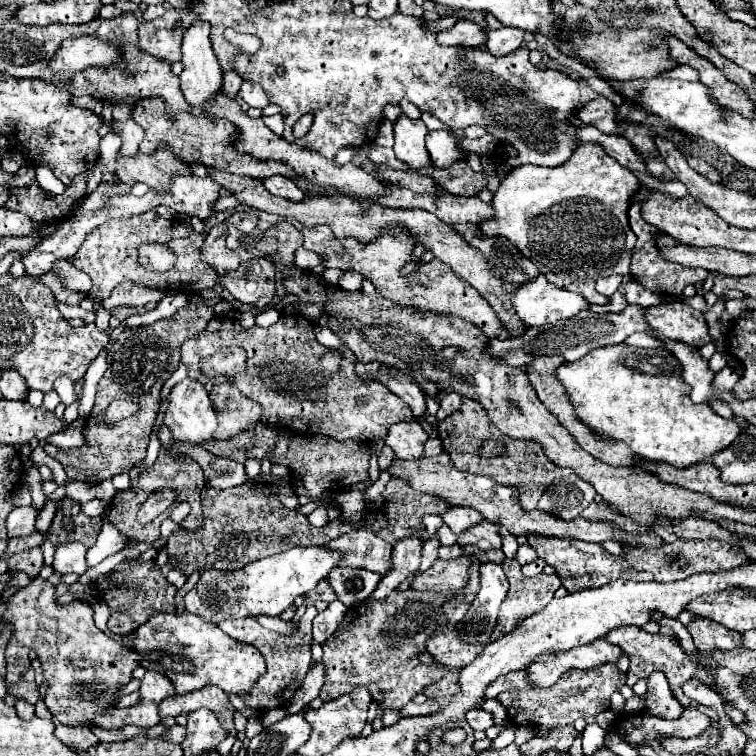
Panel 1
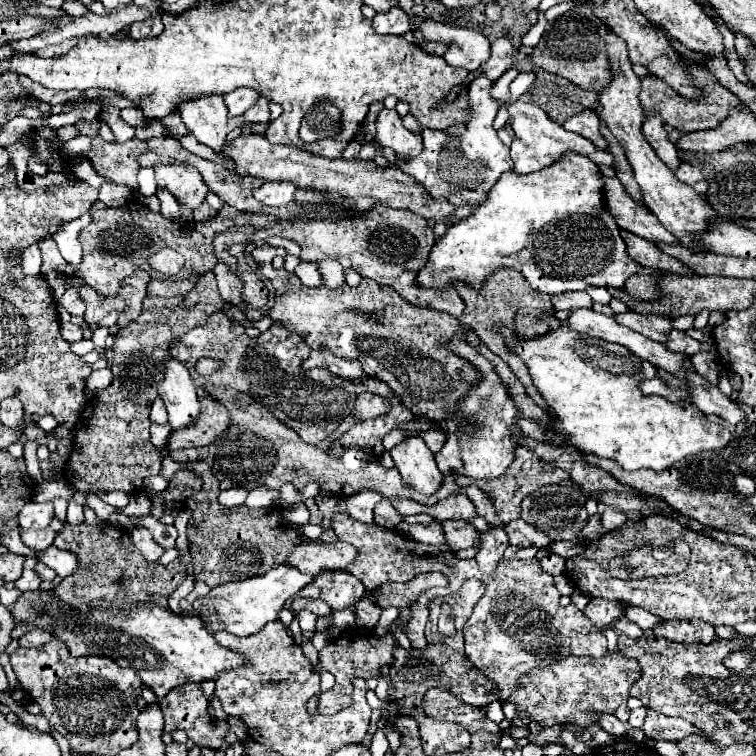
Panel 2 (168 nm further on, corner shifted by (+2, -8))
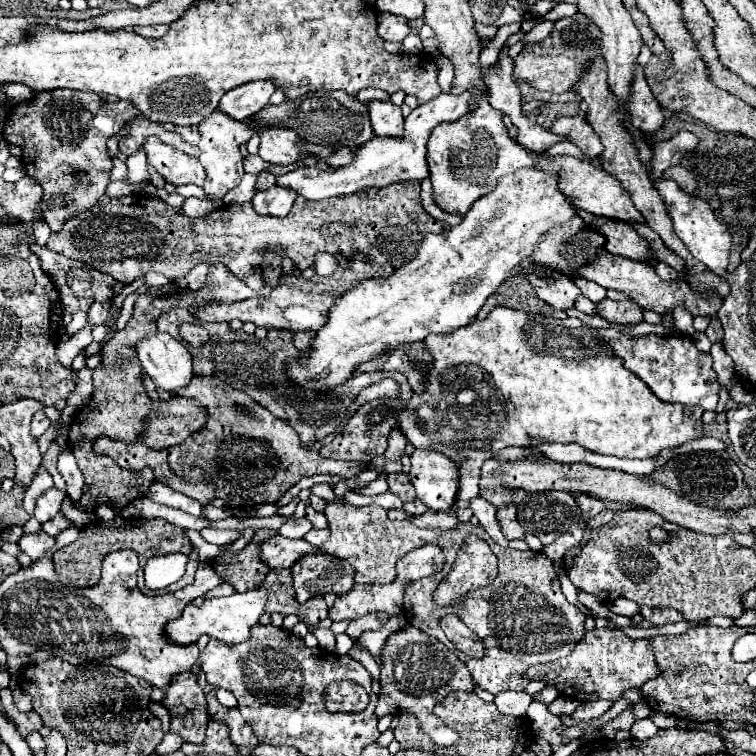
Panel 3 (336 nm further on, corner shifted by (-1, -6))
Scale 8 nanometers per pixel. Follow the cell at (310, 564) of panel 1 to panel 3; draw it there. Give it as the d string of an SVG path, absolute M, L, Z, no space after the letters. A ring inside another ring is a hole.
M256 588L256 590L248 590L244 594L232 594L228 598L208 598L202 602L202 606L194 606L188 604L182 610L182 616L168 622L168 626L164 628L166 638L170 638L172 644L196 644L198 638L202 634L222 640L226 644L238 644L250 638L250 628L254 624L258 624L258 618L264 614L264 604L266 604L266 590L264 588Z

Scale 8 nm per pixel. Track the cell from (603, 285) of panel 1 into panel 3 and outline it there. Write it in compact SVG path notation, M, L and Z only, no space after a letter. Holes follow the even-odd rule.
M574 278L572 282L580 288L580 292L582 292L588 300L592 300L592 302L596 302L596 304L606 298L606 290L604 290L602 286L598 286L596 282L590 282L590 280L584 280L584 278Z

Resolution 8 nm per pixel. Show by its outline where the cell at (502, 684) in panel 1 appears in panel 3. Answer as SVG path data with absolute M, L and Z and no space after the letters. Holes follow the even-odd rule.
M406 628L400 634L392 634L382 648L380 660L382 660L382 674L380 674L382 690L376 706L376 716L378 718L386 714L398 716L398 712L414 714L422 724L422 732L428 734L434 740L434 744L438 746L454 744L456 738L450 738L452 732L438 718L434 718L432 708L446 694L450 694L450 690L452 692L474 690L474 680L468 674L468 668L464 666L464 662L460 662L458 656L450 652L444 644L440 644L436 638L430 638L418 628Z

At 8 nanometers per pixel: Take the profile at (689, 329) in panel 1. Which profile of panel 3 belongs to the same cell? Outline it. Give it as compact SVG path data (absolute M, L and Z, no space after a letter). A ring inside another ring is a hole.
M604 298L604 302L596 304L596 314L608 322L616 324L638 324L642 322L642 308L636 302L614 302L610 298Z

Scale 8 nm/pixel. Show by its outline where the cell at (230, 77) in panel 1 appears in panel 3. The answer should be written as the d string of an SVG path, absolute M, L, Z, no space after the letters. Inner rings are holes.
M256 80L256 82L236 86L234 90L226 92L222 96L218 110L228 114L234 120L244 122L268 104L274 90L276 90L276 86L268 80Z

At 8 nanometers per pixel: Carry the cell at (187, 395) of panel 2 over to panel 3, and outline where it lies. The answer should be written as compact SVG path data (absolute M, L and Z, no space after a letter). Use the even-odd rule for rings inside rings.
M158 332L136 344L136 356L154 384L166 392L176 392L192 380L190 352L170 334Z

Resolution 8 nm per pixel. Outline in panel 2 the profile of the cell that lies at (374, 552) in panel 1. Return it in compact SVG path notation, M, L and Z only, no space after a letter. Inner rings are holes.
M339 540L335 544L323 544L323 542L299 544L293 550L293 554L287 558L287 562L295 568L301 568L301 572L309 572L317 576L319 572L347 570L355 558L357 552L353 544L345 544Z

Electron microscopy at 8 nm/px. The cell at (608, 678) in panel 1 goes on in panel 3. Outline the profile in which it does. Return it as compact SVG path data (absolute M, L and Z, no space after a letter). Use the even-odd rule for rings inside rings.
M594 628L592 632L584 634L584 638L576 644L570 656L554 660L550 664L532 666L524 676L528 680L542 680L546 684L554 684L562 696L570 696L580 702L592 702L596 698L618 700L624 690L632 686L642 686L644 682L656 678L658 664L648 638L634 640L628 638L622 630Z

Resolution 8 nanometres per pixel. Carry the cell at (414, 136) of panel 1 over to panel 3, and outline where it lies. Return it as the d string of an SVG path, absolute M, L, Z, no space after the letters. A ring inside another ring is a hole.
M380 100L368 102L368 112L370 112L370 122L372 128L378 136L400 136L404 130L404 116L400 106Z

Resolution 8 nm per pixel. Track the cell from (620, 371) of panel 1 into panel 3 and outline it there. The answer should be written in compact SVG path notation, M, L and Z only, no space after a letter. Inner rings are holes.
M496 306L484 320L474 320L454 334L430 334L424 340L424 346L434 358L424 366L424 392L412 394L402 412L400 408L382 404L370 410L368 418L370 424L376 426L384 422L384 418L394 416L396 428L414 448L442 452L452 458L456 466L460 466L460 494L452 510L466 508L468 502L480 494L478 482L482 462L506 446L574 442L596 454L610 454L618 458L652 458L664 448L676 448L702 436L700 408L660 402L648 386L636 378L636 374L626 370L624 364L612 356L610 346L604 344L598 330L582 324L578 318L554 320L552 316ZM458 384L464 384L464 396L458 396Z

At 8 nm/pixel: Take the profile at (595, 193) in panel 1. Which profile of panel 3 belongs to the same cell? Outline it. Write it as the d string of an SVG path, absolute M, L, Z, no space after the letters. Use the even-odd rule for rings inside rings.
M520 168L514 174L500 178L490 194L476 200L458 226L452 226L444 234L424 236L416 256L396 268L388 278L366 278L338 296L328 312L328 322L316 332L310 352L300 352L296 358L286 360L286 380L292 386L310 390L336 388L348 380L360 364L392 352L400 344L420 342L428 334L450 334L452 330L470 324L488 296L494 294L508 276L516 276L522 270L532 272L534 262L546 268L562 268L566 276L574 278L568 270L590 264L604 242L604 236L588 230L576 214L576 208L560 194L556 176L544 174L538 168Z

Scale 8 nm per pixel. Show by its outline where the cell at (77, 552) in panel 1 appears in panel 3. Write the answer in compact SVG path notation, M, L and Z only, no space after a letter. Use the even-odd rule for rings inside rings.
M42 530L40 532L34 532L34 534L24 534L20 540L18 540L18 546L22 552L26 552L32 560L38 560L42 558L42 554L46 550L50 550L54 546L54 538L44 534Z

